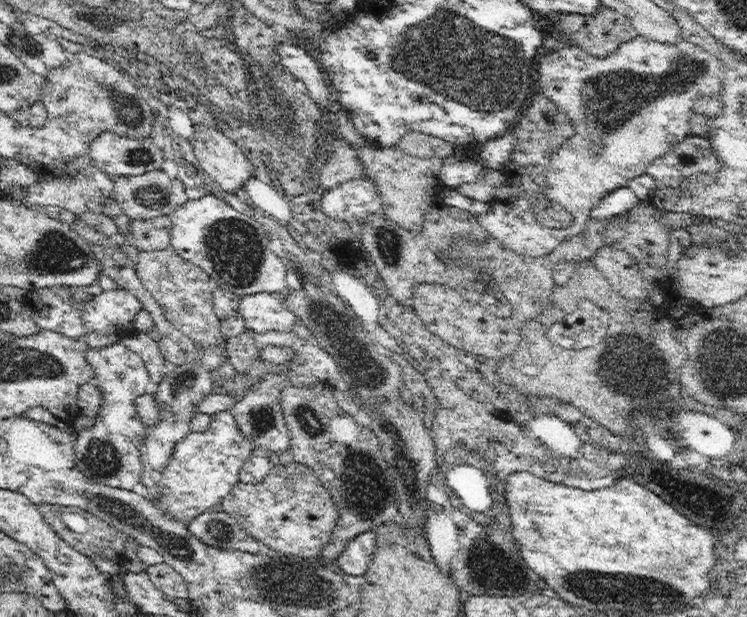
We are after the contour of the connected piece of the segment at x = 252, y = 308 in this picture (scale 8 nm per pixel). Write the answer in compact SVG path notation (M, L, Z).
M268 293L258 294L250 298L241 298L239 313L243 315L246 326L249 326L257 333L268 331L269 329L276 328L276 330L287 330L293 328L295 324L295 316L286 311L281 304L281 296L283 293Z

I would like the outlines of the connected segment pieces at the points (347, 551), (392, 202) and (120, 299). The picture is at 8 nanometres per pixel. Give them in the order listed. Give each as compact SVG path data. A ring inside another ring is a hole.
M366 531L354 536L346 543L344 550L336 556L342 573L348 576L360 576L367 570L368 562L374 552L374 532Z
M366 145L357 149L363 162L365 175L370 176L379 187L383 200L383 210L390 220L396 221L404 228L420 231L425 208L436 195L429 187L434 178L440 176L443 160L440 157L421 159L396 151L393 147L374 147ZM416 174L416 176L413 176Z
M120 289L116 292L103 292L99 296L89 298L83 304L83 310L79 315L80 323L86 332L98 336L114 336L118 340L134 338L138 336L139 331L134 327L136 315L143 310L138 300L126 289Z

